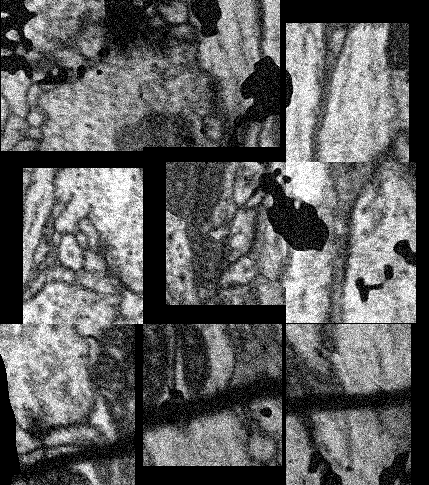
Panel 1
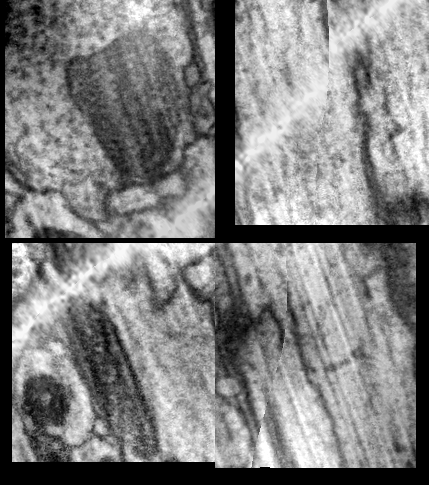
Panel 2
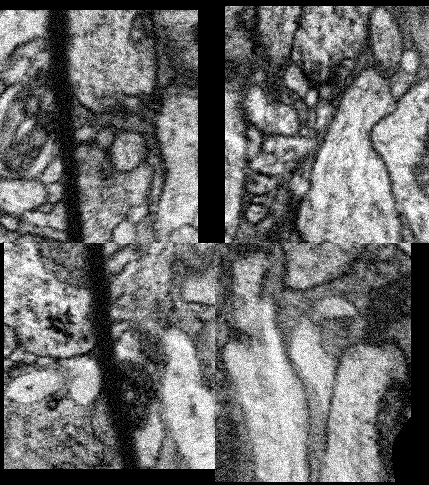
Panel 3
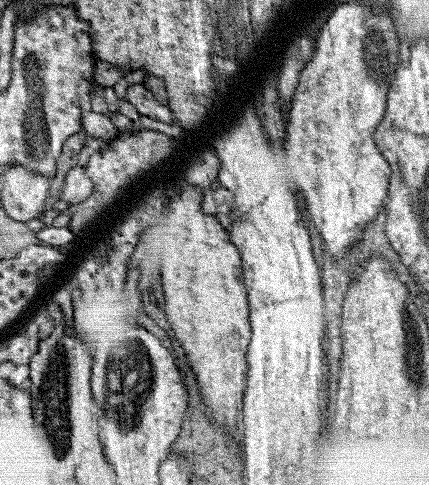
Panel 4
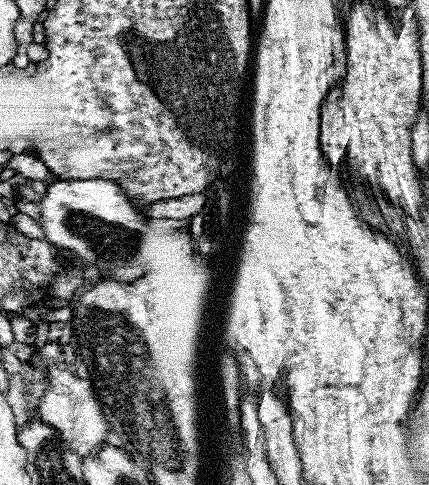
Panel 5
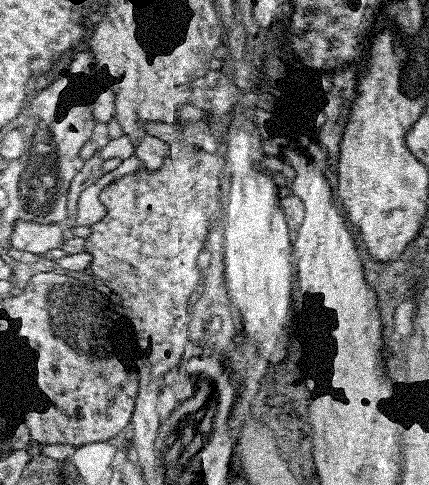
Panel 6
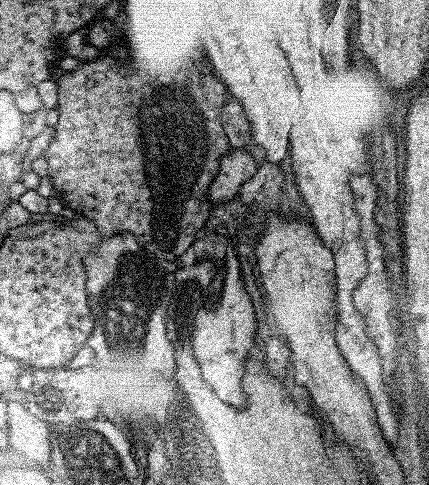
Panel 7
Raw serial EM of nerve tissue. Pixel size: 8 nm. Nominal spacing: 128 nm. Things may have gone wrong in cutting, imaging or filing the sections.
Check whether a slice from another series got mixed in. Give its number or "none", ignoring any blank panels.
none

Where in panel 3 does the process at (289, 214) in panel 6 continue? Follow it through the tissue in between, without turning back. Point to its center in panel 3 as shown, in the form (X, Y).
(256, 213)

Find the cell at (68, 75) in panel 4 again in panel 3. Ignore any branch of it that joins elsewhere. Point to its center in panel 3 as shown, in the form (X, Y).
(25, 123)

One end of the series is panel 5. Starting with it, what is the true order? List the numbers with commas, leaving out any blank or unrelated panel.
5, 2, 1, 7, 4, 6, 3

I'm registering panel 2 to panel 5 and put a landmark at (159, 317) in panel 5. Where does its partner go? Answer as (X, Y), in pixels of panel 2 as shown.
(117, 294)

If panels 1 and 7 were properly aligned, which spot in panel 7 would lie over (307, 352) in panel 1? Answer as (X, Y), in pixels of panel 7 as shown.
(333, 213)

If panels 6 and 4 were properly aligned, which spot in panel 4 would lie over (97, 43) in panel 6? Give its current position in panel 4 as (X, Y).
(96, 10)

